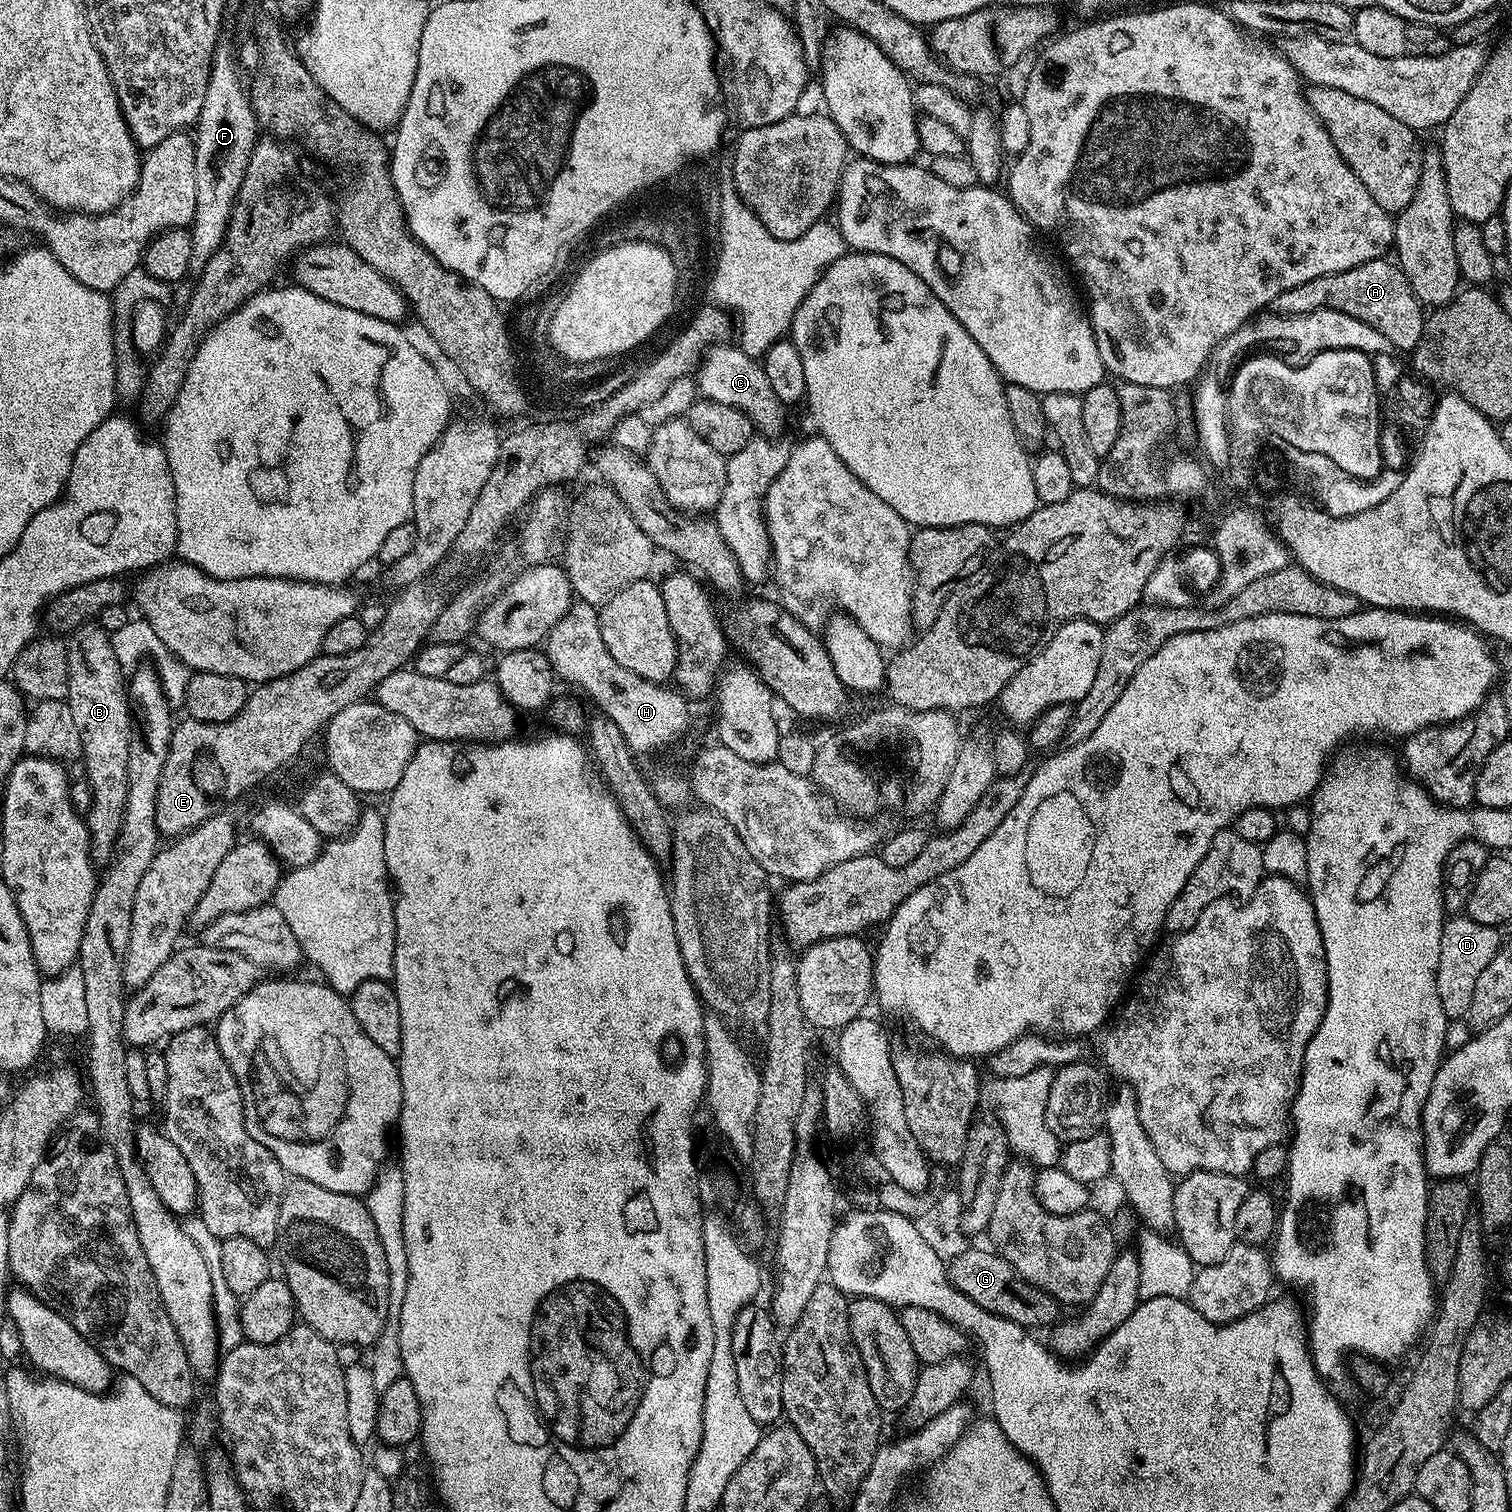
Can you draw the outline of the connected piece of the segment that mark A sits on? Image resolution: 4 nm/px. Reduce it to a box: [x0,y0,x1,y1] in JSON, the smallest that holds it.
[1271,258,1426,350]

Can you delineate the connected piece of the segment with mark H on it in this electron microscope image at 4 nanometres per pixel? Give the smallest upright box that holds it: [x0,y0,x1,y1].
[546,603,689,753]

